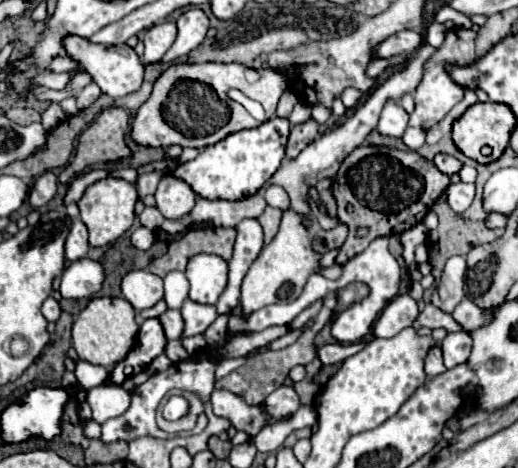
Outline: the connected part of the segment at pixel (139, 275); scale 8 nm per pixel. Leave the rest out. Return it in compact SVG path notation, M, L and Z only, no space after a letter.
M132 270L122 278L122 294L134 306L134 310L152 308L162 300L162 278L148 270Z

